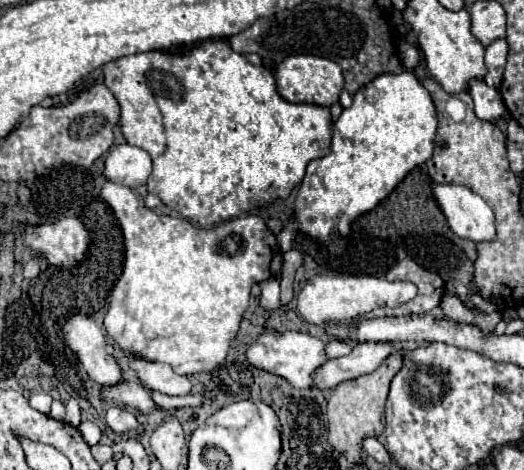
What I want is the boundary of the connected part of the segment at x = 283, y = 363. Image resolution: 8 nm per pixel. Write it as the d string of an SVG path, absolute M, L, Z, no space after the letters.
M266 328L260 336L256 336L256 340L248 346L246 350L246 360L254 366L260 368L264 372L282 376L284 380L288 380L288 384L292 384L294 388L310 388L312 380L310 380L310 372L316 366L322 366L322 362L326 362L326 354L324 354L324 342L320 342L318 338L304 334L304 332L276 332L274 328Z

